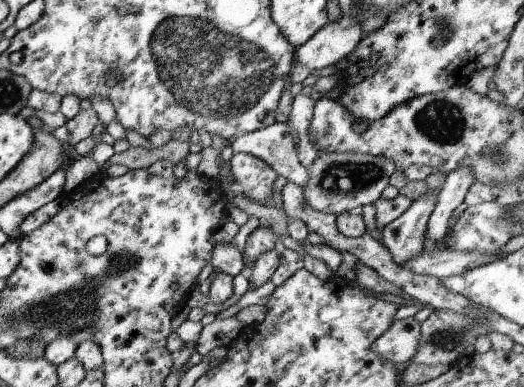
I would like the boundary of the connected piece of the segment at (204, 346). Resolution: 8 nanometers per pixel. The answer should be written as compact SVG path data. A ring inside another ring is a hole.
M234 316L228 319L215 319L209 325L204 325L198 341L193 345L199 357L206 356L215 347L228 347L234 342L243 329Z

